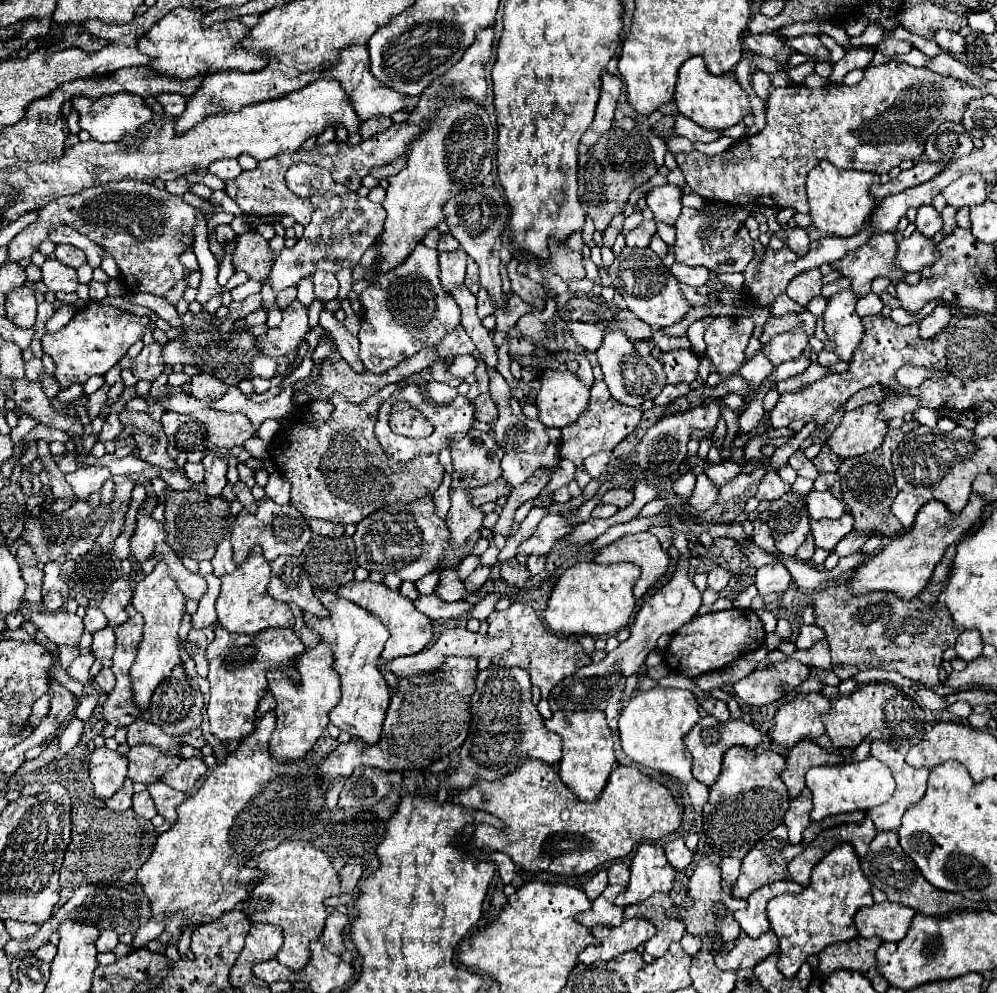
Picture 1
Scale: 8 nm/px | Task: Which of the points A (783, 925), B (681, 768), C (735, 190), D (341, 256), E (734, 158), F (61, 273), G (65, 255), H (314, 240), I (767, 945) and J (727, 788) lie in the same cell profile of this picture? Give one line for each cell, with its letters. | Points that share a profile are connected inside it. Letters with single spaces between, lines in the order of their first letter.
A
B
C E
D H
F
G
I
J

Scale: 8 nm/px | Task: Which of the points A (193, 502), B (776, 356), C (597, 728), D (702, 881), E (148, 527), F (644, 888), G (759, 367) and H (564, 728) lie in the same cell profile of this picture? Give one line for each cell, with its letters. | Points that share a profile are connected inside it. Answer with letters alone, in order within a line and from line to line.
A
B
C H
D
E
F
G

